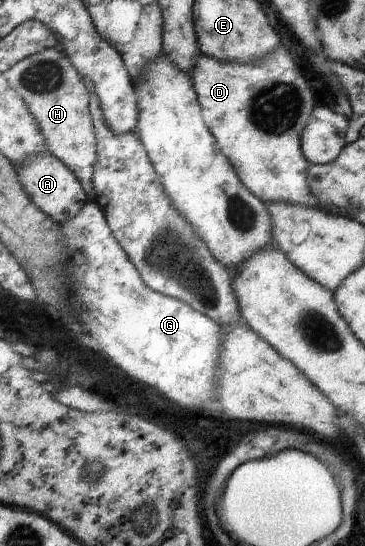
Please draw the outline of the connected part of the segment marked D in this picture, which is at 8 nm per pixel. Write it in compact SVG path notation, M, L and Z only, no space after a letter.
M279 45L275 53L250 62L219 61L203 53L197 54L189 75L201 106L203 121L216 139L221 153L233 165L241 183L263 203L285 202L323 209L306 182L309 162L304 158L300 139L316 103L313 90L300 68L285 46Z

